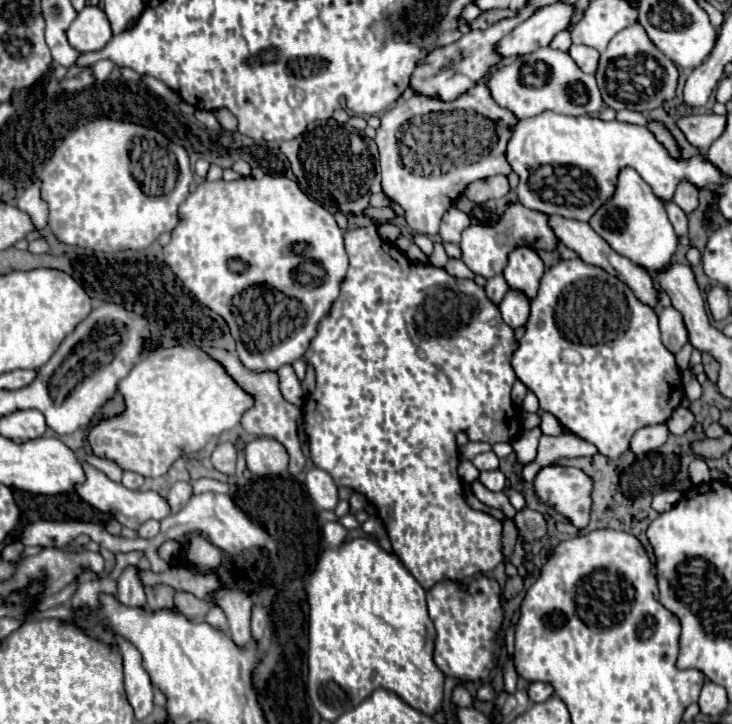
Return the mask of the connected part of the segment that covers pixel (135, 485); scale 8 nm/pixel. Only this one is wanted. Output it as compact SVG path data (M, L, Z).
M124 472L124 478L122 478L122 484L130 490L140 490L140 486L144 484L144 478L136 472Z

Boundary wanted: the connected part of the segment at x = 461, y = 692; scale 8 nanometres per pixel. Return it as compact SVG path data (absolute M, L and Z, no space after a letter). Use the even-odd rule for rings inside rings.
M456 686L452 692L452 700L458 708L470 708L474 704L474 698L470 696L470 692L464 686Z

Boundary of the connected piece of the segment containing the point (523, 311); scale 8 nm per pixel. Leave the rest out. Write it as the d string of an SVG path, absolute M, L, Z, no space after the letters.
M510 290L504 296L504 300L500 302L500 312L508 326L512 326L512 328L524 326L528 320L528 312L530 312L528 296L520 290Z

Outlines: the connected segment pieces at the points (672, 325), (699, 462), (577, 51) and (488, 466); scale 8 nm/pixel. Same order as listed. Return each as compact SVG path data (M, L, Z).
M672 306L670 308L660 308L658 318L660 318L660 332L662 332L664 346L672 354L678 354L680 348L688 342L688 332L684 328L680 312L676 312Z
M694 458L688 466L688 476L692 480L692 484L702 484L702 482L710 482L710 470L706 466L706 462L702 458Z
M572 44L570 56L572 56L572 60L578 64L578 68L580 68L582 72L586 72L586 74L594 74L594 72L596 72L600 54L598 54L594 48L584 46L584 44Z
M486 452L486 454L478 454L472 464L478 470L496 470L498 468L498 456L494 452Z

